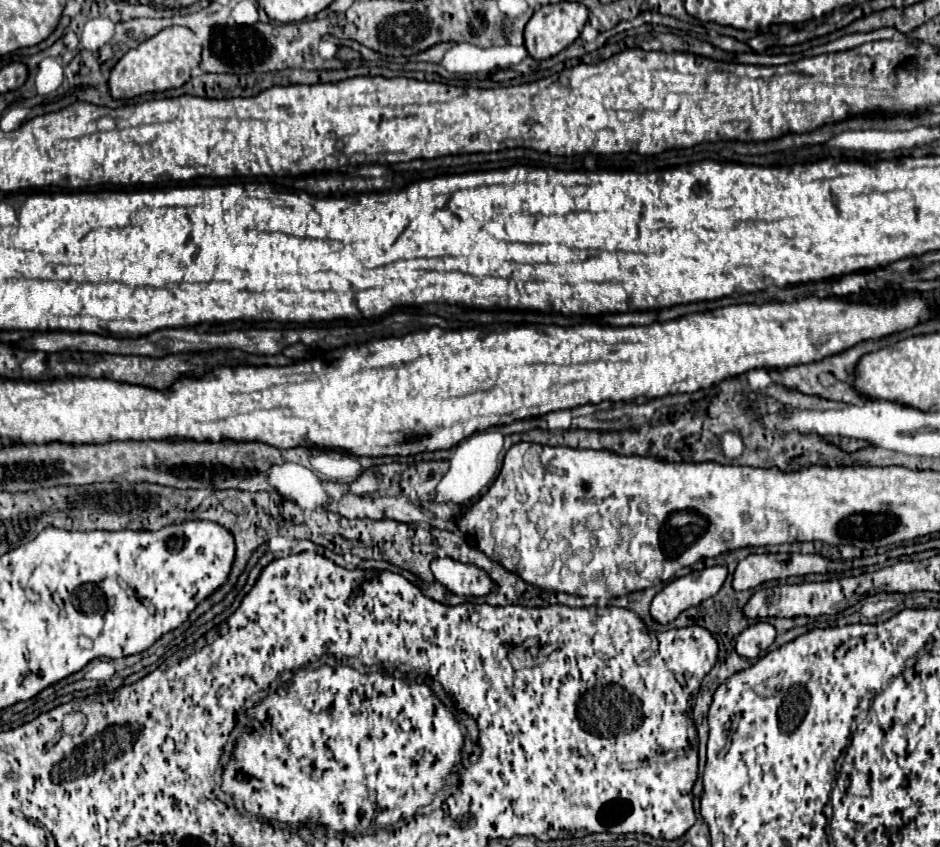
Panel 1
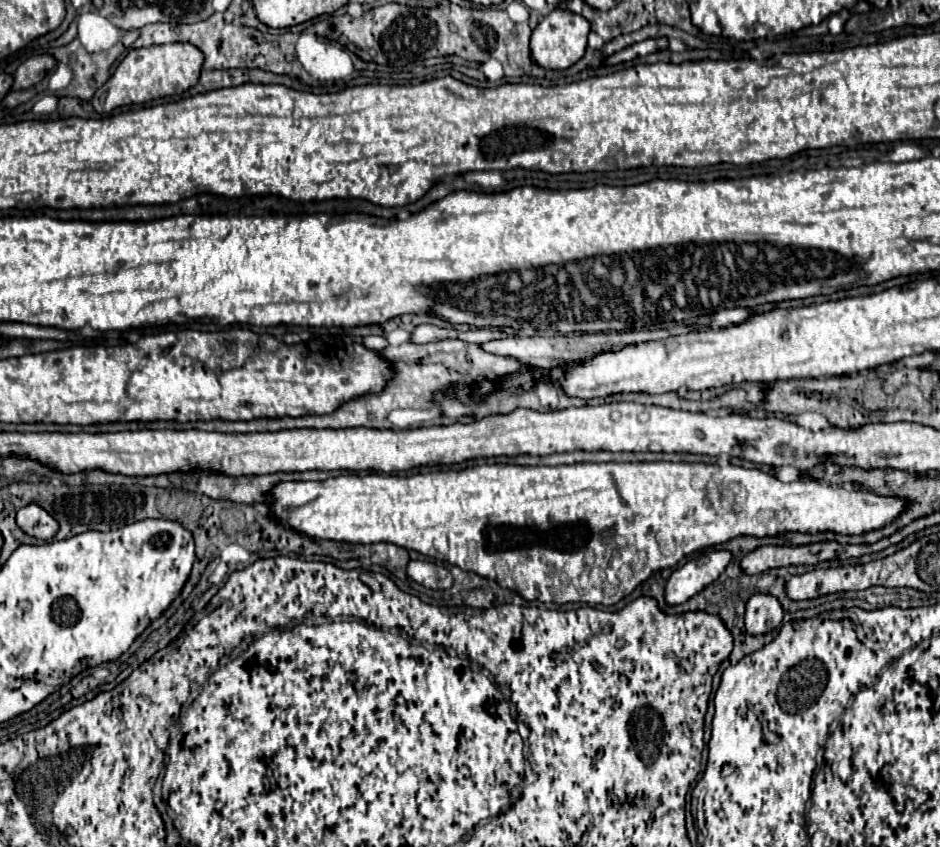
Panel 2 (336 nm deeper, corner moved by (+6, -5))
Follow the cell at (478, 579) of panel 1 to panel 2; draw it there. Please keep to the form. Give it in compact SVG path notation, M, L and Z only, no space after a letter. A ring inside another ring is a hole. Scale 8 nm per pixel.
M410 561L408 575L428 589L448 589L454 583L452 575L444 567L430 561Z

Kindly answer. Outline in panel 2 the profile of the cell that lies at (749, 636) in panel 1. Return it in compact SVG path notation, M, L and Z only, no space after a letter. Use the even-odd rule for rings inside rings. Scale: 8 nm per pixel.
M756 593L746 603L746 631L750 635L766 635L782 623L784 611L772 595Z

